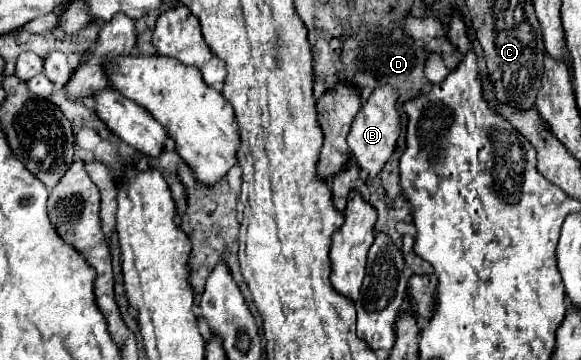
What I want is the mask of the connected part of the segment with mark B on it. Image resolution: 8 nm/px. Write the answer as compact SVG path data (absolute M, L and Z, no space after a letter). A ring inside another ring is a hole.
M392 87L376 89L368 97L366 105L362 105L362 109L356 115L356 119L352 123L352 129L348 133L348 145L352 149L352 159L354 159L356 167L360 167L370 179L374 179L382 171L382 167L390 159L390 155L394 151L394 145L396 145L396 139L400 135L400 115L394 109L396 99L398 99L396 95L398 93Z

